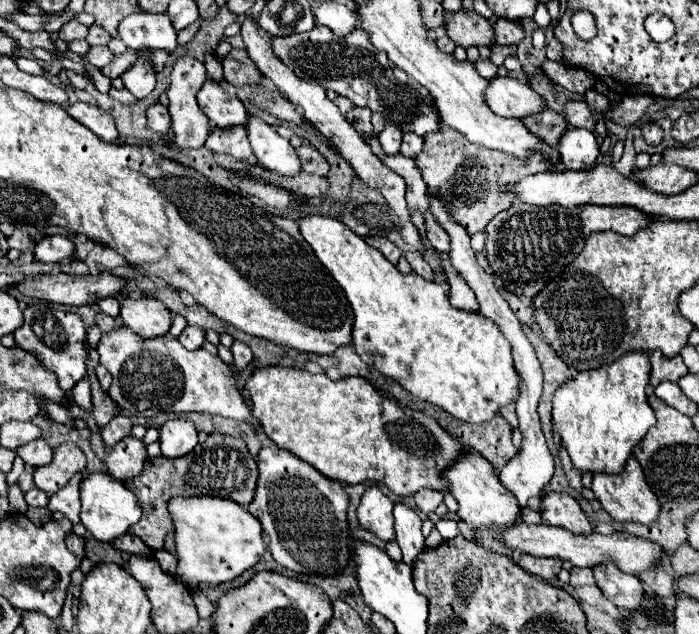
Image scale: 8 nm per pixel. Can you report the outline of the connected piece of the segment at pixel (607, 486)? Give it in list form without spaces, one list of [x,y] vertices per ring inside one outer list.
[[[634,456],[628,458],[626,470],[618,476],[608,476],[608,474],[596,474],[592,480],[592,492],[596,494],[596,500],[602,504],[602,508],[610,514],[612,520],[616,522],[640,522],[640,524],[654,524],[660,516],[660,502],[656,494],[650,490],[646,484],[644,472]]]

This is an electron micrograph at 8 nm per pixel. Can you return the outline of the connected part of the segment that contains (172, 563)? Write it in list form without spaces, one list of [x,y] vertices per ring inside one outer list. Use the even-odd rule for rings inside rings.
[[[158,550],[158,552],[154,554],[154,558],[158,560],[158,564],[162,566],[162,570],[164,570],[164,572],[170,572],[170,574],[176,574],[176,568],[178,568],[178,562],[176,562],[176,558],[174,558],[172,554],[168,554],[166,550]]]

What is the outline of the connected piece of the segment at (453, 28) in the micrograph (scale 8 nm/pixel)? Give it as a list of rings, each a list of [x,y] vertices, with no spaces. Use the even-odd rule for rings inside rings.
[[[456,12],[446,22],[446,34],[462,48],[494,46],[492,24],[474,12]]]

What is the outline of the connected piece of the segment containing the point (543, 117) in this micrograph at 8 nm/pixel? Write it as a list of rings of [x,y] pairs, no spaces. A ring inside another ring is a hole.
[[[544,110],[542,114],[526,116],[522,120],[524,120],[524,124],[528,126],[530,132],[534,132],[536,136],[540,136],[544,142],[548,142],[554,148],[558,146],[558,140],[562,138],[562,132],[568,130],[564,116],[556,114],[554,110]]]

